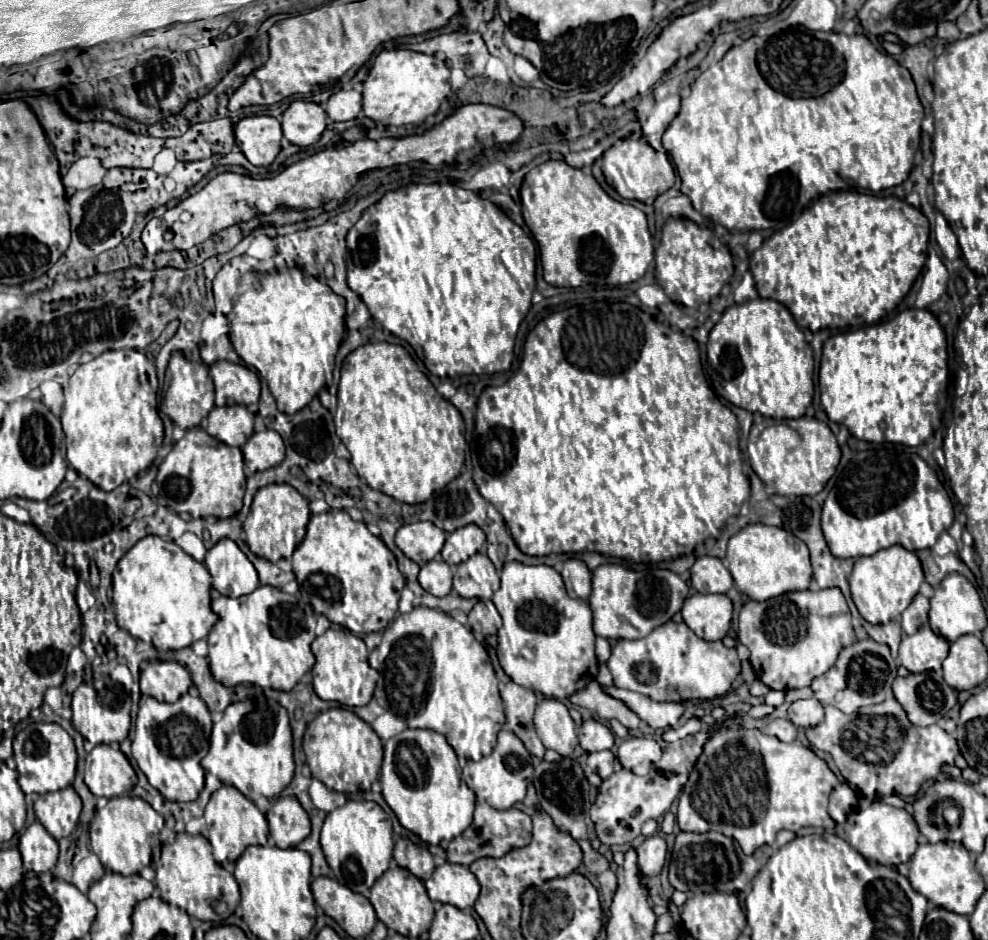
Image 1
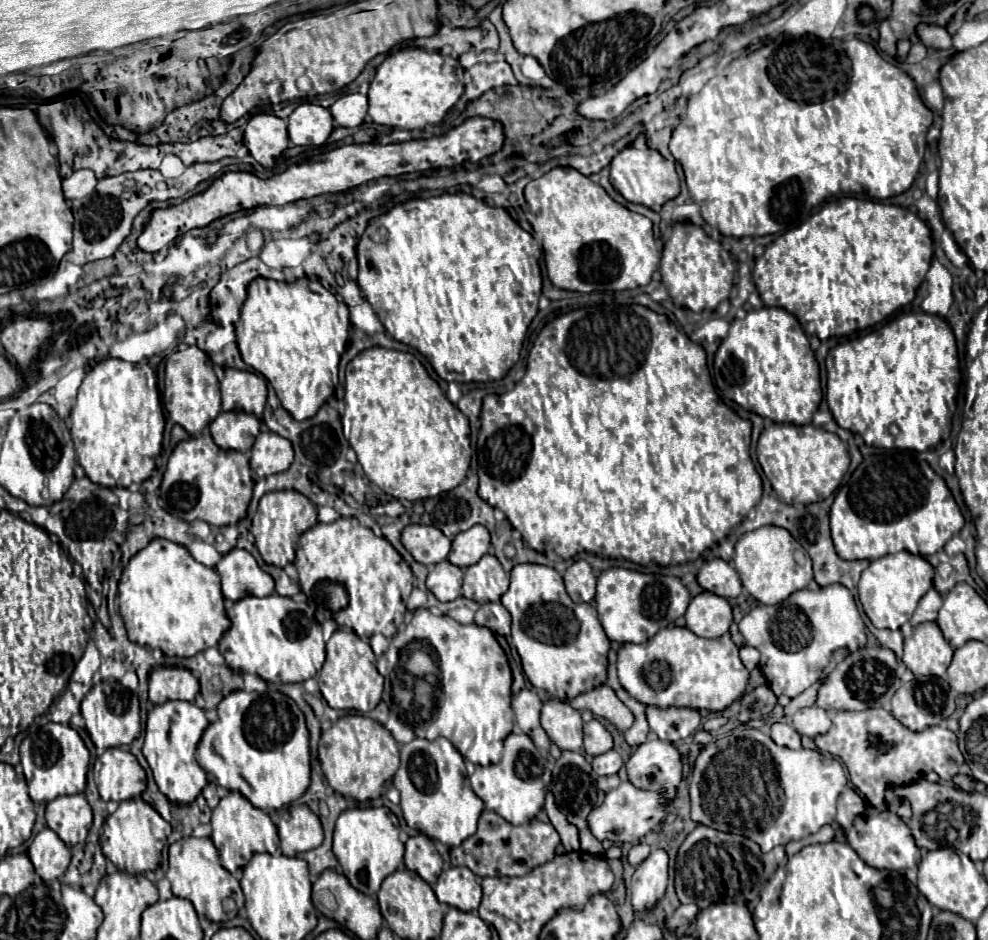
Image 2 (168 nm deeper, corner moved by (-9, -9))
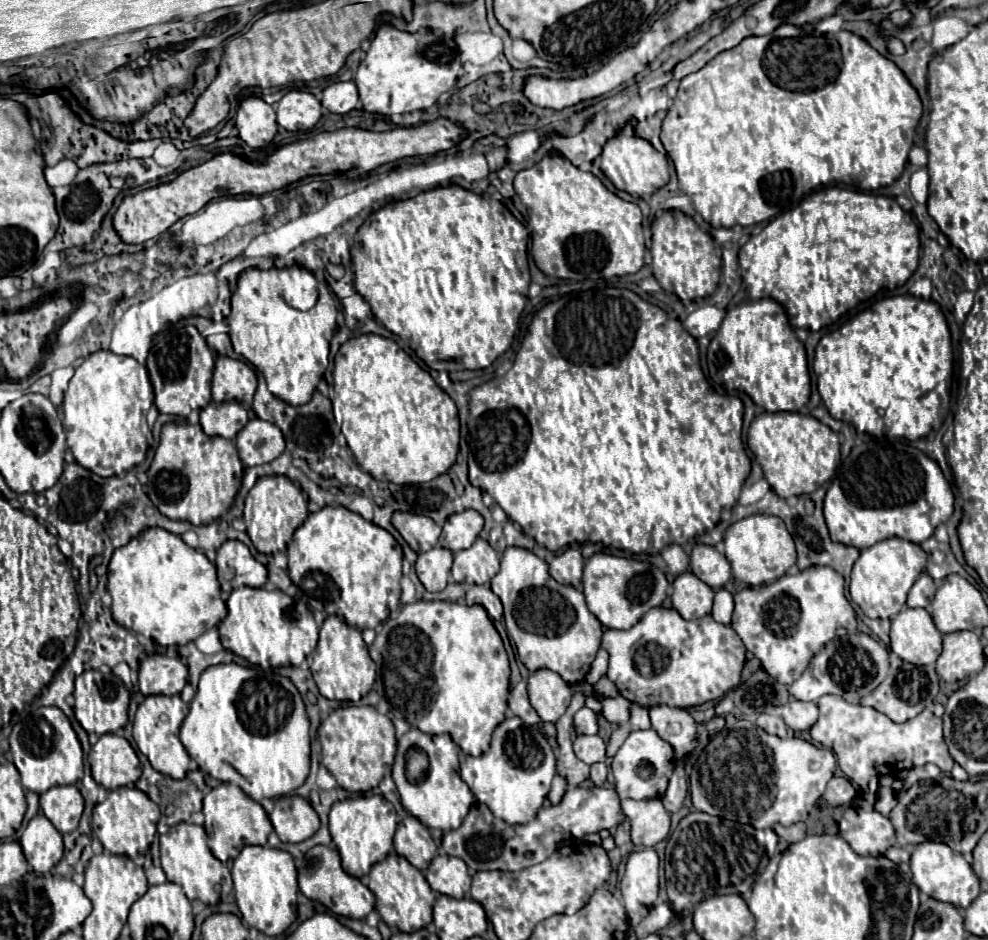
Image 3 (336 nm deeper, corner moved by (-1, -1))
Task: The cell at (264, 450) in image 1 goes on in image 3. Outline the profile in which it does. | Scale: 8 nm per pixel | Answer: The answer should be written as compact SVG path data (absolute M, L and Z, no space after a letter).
M252 419L240 435L236 435L236 447L242 463L246 467L256 467L270 463L284 453L284 435L274 423Z

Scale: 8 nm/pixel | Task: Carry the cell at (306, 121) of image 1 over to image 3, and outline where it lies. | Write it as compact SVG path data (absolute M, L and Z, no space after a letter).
M290 91L276 103L276 115L286 131L310 131L322 117L322 105L312 93Z

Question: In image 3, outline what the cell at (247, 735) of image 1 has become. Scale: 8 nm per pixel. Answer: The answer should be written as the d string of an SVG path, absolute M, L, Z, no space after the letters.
M236 663L208 667L208 671L204 671L204 675L200 677L196 697L190 705L190 713L186 715L180 727L180 741L186 747L188 755L198 763L198 767L218 781L236 783L254 801L260 801L264 797L274 799L288 795L290 791L298 789L310 773L310 737L308 737L310 723L298 689L286 677L280 675L272 677L270 689L266 691L266 703L270 707L284 707L284 711L280 711L280 719L278 717L272 719L272 727L266 727L266 711L264 707L260 707L258 701L260 701L258 677L256 671L252 671L252 667L240 667Z

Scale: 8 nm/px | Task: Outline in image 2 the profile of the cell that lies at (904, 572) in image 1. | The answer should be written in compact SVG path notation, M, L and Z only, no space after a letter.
M908 551L884 555L880 559L870 561L870 565L864 569L864 575L858 583L858 599L876 629L896 631L900 629L900 625L910 621L920 597L928 589L932 589L932 577L934 567L922 555L912 555Z

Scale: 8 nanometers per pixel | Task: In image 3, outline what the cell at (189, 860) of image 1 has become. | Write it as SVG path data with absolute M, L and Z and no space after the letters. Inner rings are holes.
M180 823L172 827L166 835L160 835L160 855L162 869L168 881L180 885L190 901L200 899L206 905L216 905L220 901L220 894L221 898L225 898L231 893L233 889L231 871L226 864L212 855L204 827L190 823ZM218 885L221 885L221 893L218 891Z

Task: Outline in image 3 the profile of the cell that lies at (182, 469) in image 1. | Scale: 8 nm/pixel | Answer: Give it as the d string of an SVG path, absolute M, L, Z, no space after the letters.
M166 423L162 427L154 461L148 469L150 491L146 493L162 515L178 521L190 521L194 525L206 525L232 507L242 475L244 465L232 441L210 437L200 425Z

